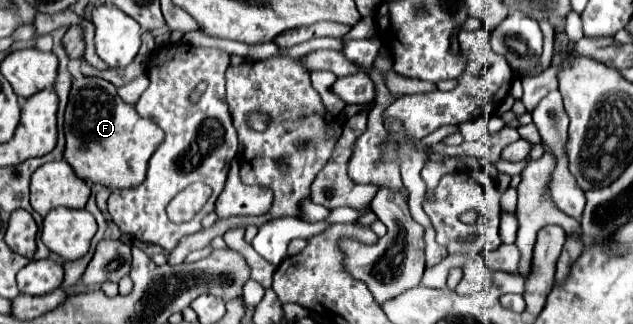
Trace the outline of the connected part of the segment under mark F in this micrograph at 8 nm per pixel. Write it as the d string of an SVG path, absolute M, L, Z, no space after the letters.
M85 76L73 80L65 110L63 158L81 180L109 190L139 186L139 182L145 180L147 162L163 138L163 130L149 118L139 116L135 106L123 102L111 82Z

